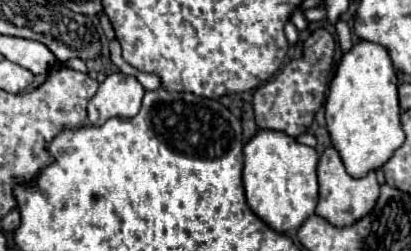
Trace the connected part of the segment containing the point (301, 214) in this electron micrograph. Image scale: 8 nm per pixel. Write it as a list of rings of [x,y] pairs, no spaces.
[[[260,129],[244,145],[244,189],[250,209],[276,231],[298,229],[318,205],[318,153],[284,131]]]

